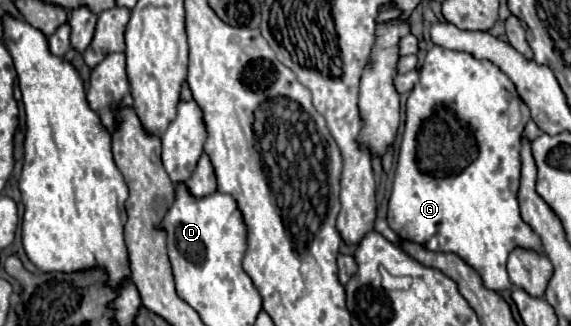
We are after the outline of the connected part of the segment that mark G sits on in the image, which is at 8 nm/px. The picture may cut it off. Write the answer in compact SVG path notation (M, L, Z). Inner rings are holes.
M433 47L421 67L419 83L413 87L407 99L407 123L404 125L393 191L389 197L387 223L399 237L415 241L431 251L457 253L463 261L467 261L481 273L485 287L493 291L503 291L511 287L505 263L507 255L515 247L527 247L535 251L543 249L539 235L521 219L517 203L521 173L521 137L523 127L529 121L529 113L523 113L521 107L523 103L515 93L515 85L497 65L487 59L475 59L473 55L467 55L463 51ZM463 131L471 133L469 139L473 139L473 143L477 145L477 159L467 169L463 169Z

